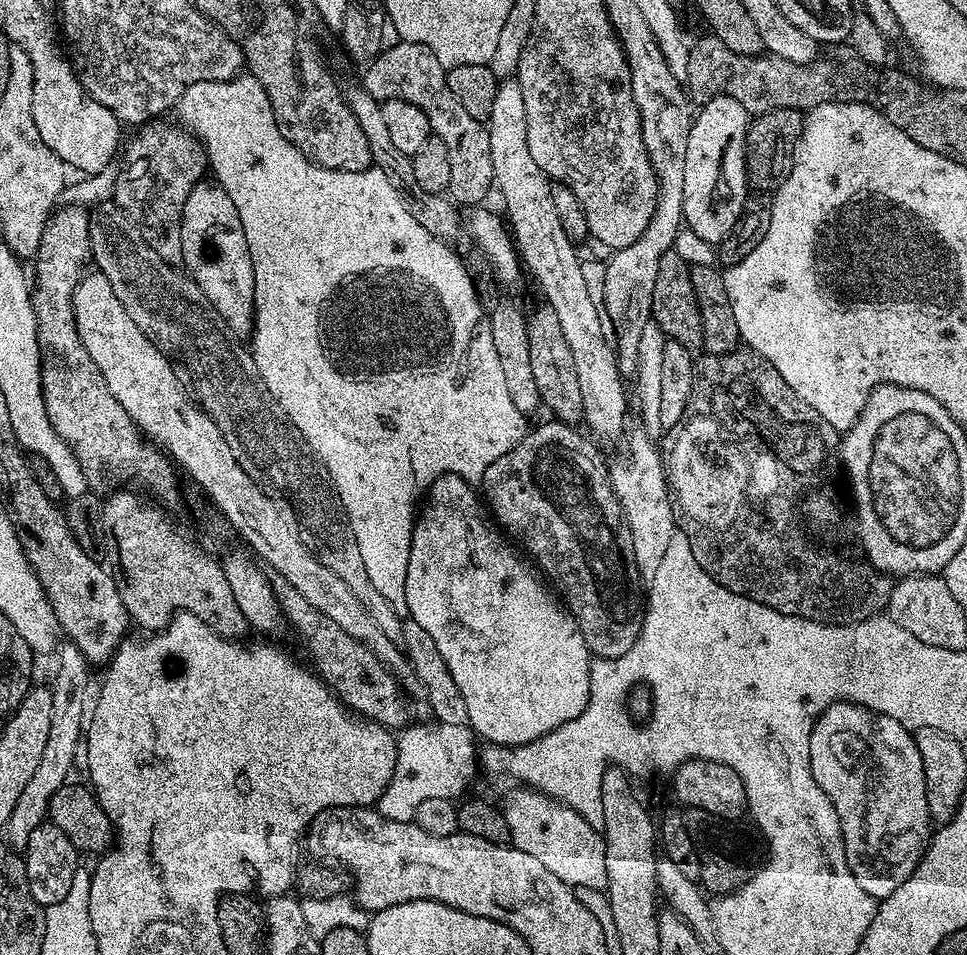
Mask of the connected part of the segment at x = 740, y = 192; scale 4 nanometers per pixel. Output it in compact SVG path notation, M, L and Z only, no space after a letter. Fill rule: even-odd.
M713 96L699 105L692 120L692 128L686 138L686 170L682 174L684 187L684 224L698 234L703 241L719 246L734 230L742 214L744 201L750 195L748 164L744 154L750 114L742 102L734 102L729 96Z

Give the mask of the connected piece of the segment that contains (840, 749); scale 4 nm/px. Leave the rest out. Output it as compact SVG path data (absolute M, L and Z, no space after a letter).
M851 702L832 704L816 717L812 725L810 770L814 774L814 782L818 782L818 786L822 786L822 790L828 795L834 810L838 814L840 833L844 839L844 849L846 850L846 862L850 866L854 878L858 878L858 886L862 886L862 890L866 890L866 894L870 894L876 901L885 900L887 896L894 894L894 890L898 890L898 886L902 886L902 882L906 882L906 878L910 878L910 874L914 874L914 870L924 856L924 850L928 847L930 839L930 827L928 828L930 817L928 803L926 802L926 782L922 770L922 754L918 754L915 735L894 718L881 716L879 712L871 712L869 708L863 708L861 704Z

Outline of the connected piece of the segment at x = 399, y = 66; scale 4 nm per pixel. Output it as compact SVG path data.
M396 42L396 45L385 47L375 60L367 65L362 86L376 100L381 102L399 98L414 102L432 127L432 134L440 136L446 142L450 153L450 186L447 195L457 205L476 204L484 200L494 188L492 175L494 162L490 162L490 134L485 121L472 117L462 107L462 102L454 98L454 90L448 85L448 73L443 64L434 58L426 46Z

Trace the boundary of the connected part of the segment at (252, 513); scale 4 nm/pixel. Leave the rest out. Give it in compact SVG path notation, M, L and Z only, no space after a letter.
M99 270L81 276L74 290L72 309L82 346L102 374L114 398L118 398L122 410L130 414L145 437L167 452L182 469L183 475L185 472L212 499L211 507L228 521L231 531L237 532L245 540L243 543L273 573L276 571L288 583L289 589L310 602L314 610L322 610L326 618L338 622L338 626L342 626L350 638L358 638L358 642L368 647L396 675L405 689L415 689L418 681L408 657L404 655L403 647L397 641L386 638L386 634L378 630L374 618L362 610L362 602L354 598L350 586L346 586L346 582L342 582L334 570L326 570L326 566L318 562L306 542L302 542L298 526L293 523L293 515L285 513L272 500L265 499L248 481L246 470L238 466L238 458L234 458L226 438L222 438L222 430L218 430L216 423L189 395L185 381L183 384L176 377L171 364L173 361L165 353L159 352L154 342L142 334L142 330L138 330L130 314L126 314L126 306L118 302L110 282Z

